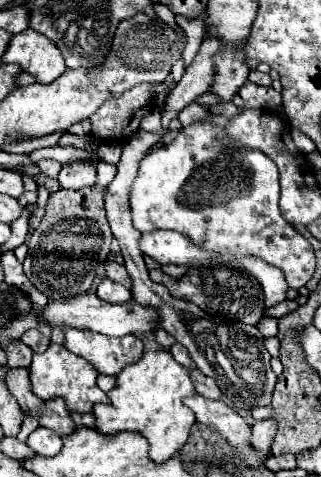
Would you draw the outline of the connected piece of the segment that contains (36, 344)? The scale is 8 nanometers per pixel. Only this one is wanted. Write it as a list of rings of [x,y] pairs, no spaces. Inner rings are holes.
[[[27,330],[23,334],[23,344],[27,344],[33,352],[45,352],[49,346],[49,340],[39,332],[39,330]]]

